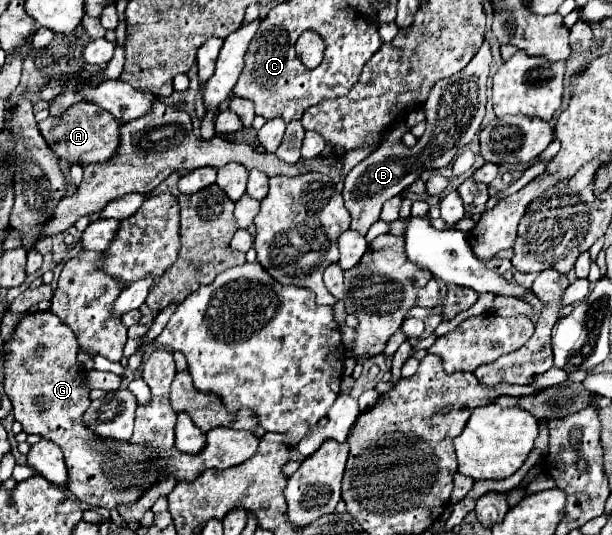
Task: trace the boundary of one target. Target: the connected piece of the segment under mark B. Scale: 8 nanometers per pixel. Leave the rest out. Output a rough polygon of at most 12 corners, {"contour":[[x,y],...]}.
{"contour":[[489,40],[433,86],[413,148],[387,136],[347,174],[351,228],[451,164],[481,130]]}

